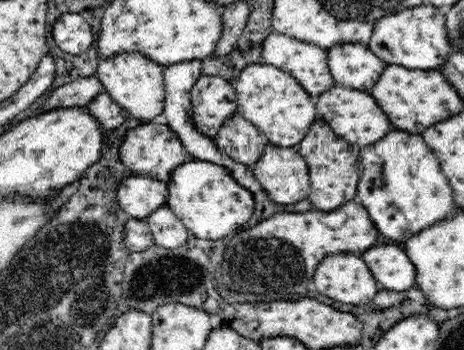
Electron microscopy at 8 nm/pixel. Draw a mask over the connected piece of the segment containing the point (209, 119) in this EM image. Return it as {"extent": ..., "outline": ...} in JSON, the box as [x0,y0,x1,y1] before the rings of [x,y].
{"extent":[190,76,237,138],"outline":[[[201,76],[190,93],[196,131],[214,138],[228,117],[237,113],[232,83],[217,76]]]}

